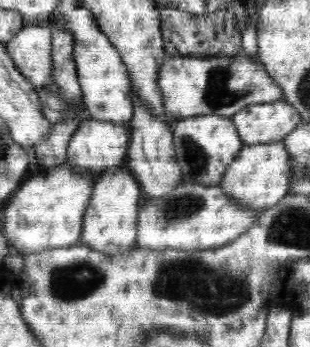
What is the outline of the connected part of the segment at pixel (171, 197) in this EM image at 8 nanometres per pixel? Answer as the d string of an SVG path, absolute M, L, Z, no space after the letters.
M180 182L162 198L145 197L138 210L136 245L147 250L212 250L244 234L262 212L226 195L220 185Z

